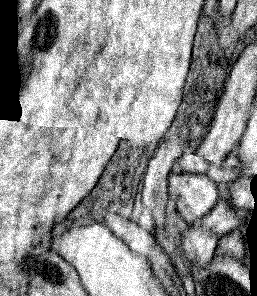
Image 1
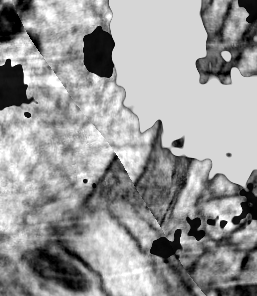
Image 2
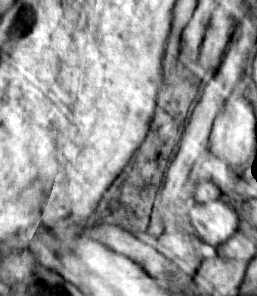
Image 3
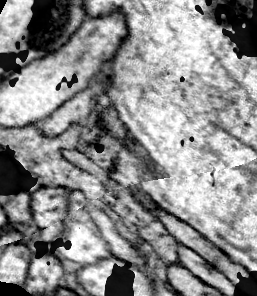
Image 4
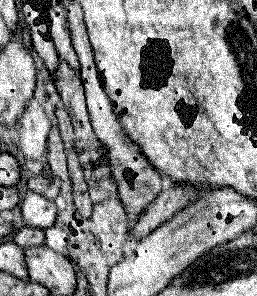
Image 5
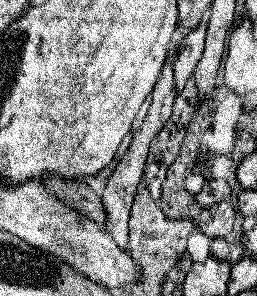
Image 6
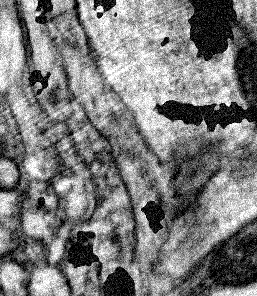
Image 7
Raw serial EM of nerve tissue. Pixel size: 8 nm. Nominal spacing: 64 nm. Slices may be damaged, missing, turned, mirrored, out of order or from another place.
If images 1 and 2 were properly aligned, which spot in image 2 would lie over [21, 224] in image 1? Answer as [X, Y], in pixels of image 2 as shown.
[37, 222]

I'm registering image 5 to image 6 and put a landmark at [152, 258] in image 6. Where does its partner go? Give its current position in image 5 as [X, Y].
[108, 264]

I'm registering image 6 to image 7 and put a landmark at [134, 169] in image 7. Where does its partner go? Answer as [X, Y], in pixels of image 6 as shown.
[126, 172]

